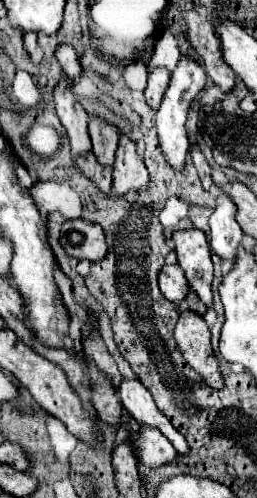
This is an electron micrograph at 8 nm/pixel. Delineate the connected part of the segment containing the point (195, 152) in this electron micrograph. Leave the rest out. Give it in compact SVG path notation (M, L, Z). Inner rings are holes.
M194 146L190 154L192 154L194 166L196 166L198 174L200 174L200 180L202 180L202 186L204 186L204 190L210 190L210 186L212 186L212 178L210 178L210 166L208 166L208 162L206 162L204 154L200 152L200 148L198 148L198 146Z

